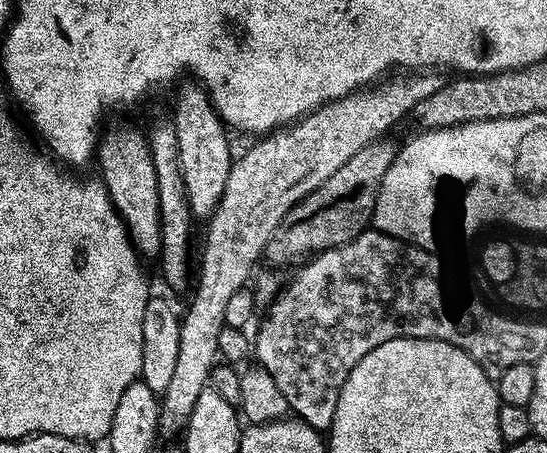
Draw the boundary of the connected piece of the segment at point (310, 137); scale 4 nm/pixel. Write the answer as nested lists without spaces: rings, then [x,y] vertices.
[[[397,72],[364,90],[355,90],[353,93],[335,99],[334,102],[325,102],[318,110],[312,110],[296,122],[282,126],[264,136],[258,137],[257,142],[245,155],[234,161],[231,172],[227,176],[227,188],[223,188],[223,196],[215,208],[215,212],[208,218],[205,230],[205,248],[201,252],[201,271],[195,274],[195,289],[192,291],[193,303],[189,311],[184,312],[181,318],[181,335],[179,336],[179,356],[176,357],[175,373],[168,383],[163,397],[160,399],[159,430],[162,435],[177,434],[184,431],[191,420],[191,412],[195,412],[195,400],[199,400],[199,392],[203,392],[214,377],[213,365],[219,362],[219,332],[226,326],[224,316],[226,305],[230,297],[246,289],[254,277],[253,269],[257,261],[262,261],[267,244],[273,238],[275,228],[287,216],[295,204],[303,201],[308,194],[315,192],[323,180],[343,168],[359,148],[367,148],[367,144],[384,139],[385,134],[401,117],[412,115],[415,104],[419,100],[427,100],[431,92],[439,92],[443,84],[437,72]]]

